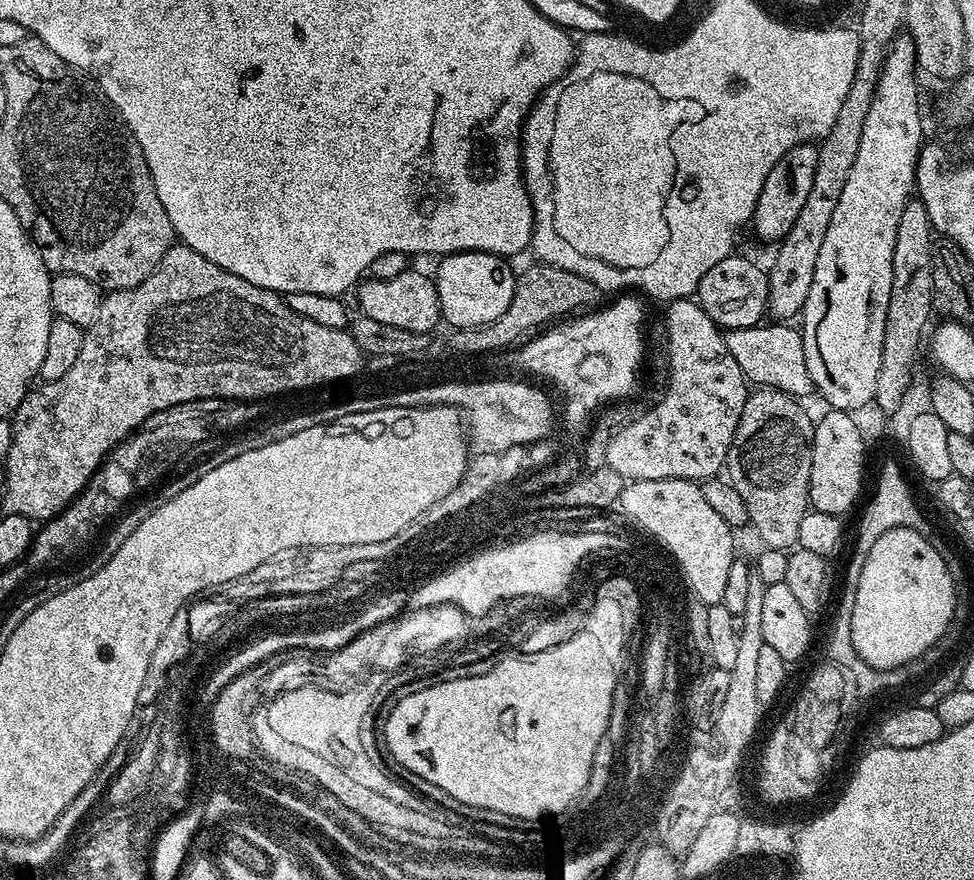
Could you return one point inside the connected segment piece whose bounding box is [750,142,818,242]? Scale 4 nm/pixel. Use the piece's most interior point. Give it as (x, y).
(786, 188)

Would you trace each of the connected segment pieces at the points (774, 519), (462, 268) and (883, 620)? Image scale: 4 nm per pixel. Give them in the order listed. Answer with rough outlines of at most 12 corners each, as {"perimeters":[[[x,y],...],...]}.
{"perimeters":[[[776,388],[748,397],[727,479],[765,548],[810,511],[814,420]],[[452,252],[434,271],[443,323],[506,314],[517,273],[492,252]],[[891,528],[866,554],[850,638],[875,668],[928,652],[956,584],[926,536]]]}

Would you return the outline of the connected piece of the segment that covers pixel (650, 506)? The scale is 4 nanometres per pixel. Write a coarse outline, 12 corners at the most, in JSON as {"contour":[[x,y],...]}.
{"contour":[[695,480],[625,483],[618,501],[702,603],[723,601],[734,530]]}

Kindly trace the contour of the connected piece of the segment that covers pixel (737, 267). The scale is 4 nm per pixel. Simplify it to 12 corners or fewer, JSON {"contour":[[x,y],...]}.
{"contour":[[733,254],[702,277],[698,303],[721,329],[768,312],[768,274]]}

